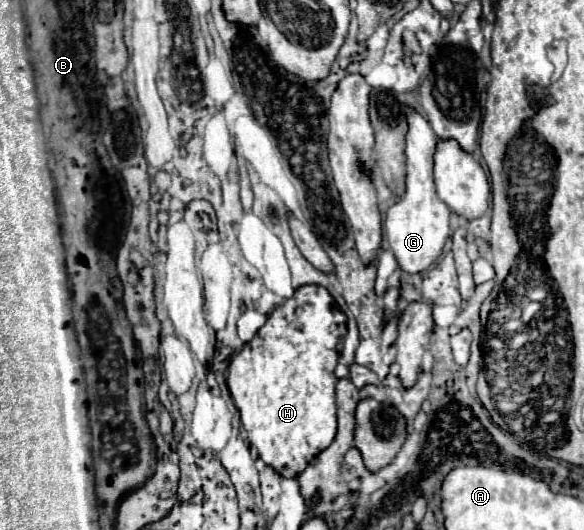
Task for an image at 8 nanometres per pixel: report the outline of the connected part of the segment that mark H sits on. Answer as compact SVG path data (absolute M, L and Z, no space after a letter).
M301 286L281 306L277 306L259 332L249 340L229 364L227 388L241 414L241 424L247 432L247 442L257 450L259 458L285 478L299 476L307 464L323 452L337 432L335 406L335 366L337 342L347 332L347 316L339 310L333 296L323 286Z

